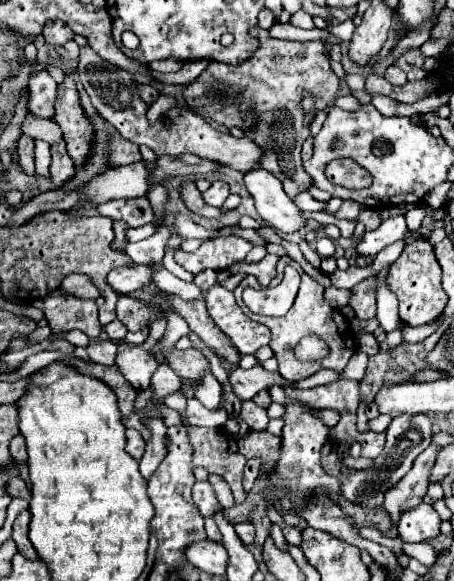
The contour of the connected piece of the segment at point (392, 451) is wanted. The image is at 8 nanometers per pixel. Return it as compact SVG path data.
M402 413L402 415L394 417L390 427L386 429L386 449L382 451L382 455L378 455L374 459L376 465L358 475L342 479L342 495L352 503L360 503L360 505L376 511L376 507L382 505L382 501L384 501L384 491L394 487L410 471L414 459L430 445L430 437L432 437L432 425L430 425L428 415Z

